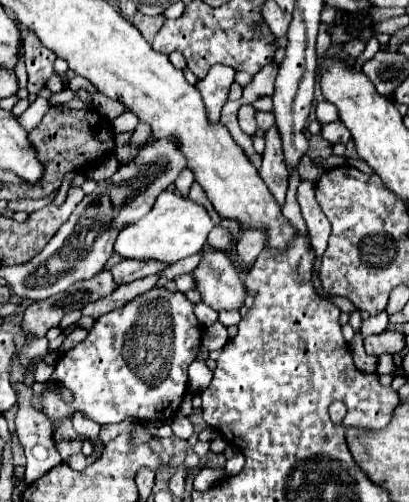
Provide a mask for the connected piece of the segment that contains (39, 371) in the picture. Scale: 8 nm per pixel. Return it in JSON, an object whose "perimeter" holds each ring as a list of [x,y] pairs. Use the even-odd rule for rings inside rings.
{"perimeter":[[[43,361],[31,368],[36,382],[46,382],[53,374],[53,366],[45,364]]]}

